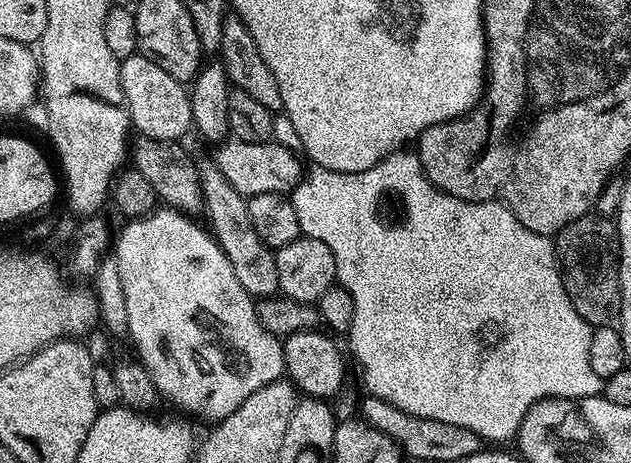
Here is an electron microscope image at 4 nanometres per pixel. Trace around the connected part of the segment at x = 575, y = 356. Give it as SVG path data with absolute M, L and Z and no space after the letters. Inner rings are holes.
M403 148L395 154L389 154L372 168L364 172L332 172L323 166L314 166L305 171L304 177L288 197L292 208L296 208L296 220L300 220L302 234L307 238L324 240L332 248L336 260L337 285L349 290L354 305L352 328L348 332L350 350L354 353L354 362L362 373L363 391L372 397L384 399L388 403L428 420L444 420L444 424L456 424L476 432L478 437L490 444L506 444L518 433L524 416L531 408L546 398L596 398L603 393L604 380L592 372L588 361L588 344L592 344L592 327L572 308L572 300L562 283L562 274L558 270L558 259L554 252L554 243L545 234L537 234L524 224L501 202L465 202L456 196L437 190L426 178L417 153ZM382 194L402 194L402 210L406 215L399 222L385 222L378 211Z

